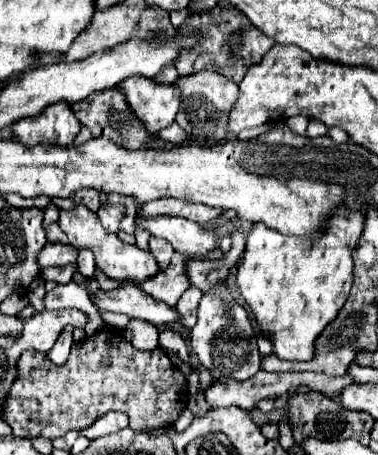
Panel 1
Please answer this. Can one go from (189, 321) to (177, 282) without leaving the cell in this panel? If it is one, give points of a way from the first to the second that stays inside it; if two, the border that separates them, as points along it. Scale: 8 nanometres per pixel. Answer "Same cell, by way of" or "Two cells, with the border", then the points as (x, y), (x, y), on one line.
Two cells, with the border (175, 306), (180, 301), (182, 294), (184, 294), (184, 292), (186, 292), (186, 290), (188, 290), (188, 288), (190, 288), (191, 285)

